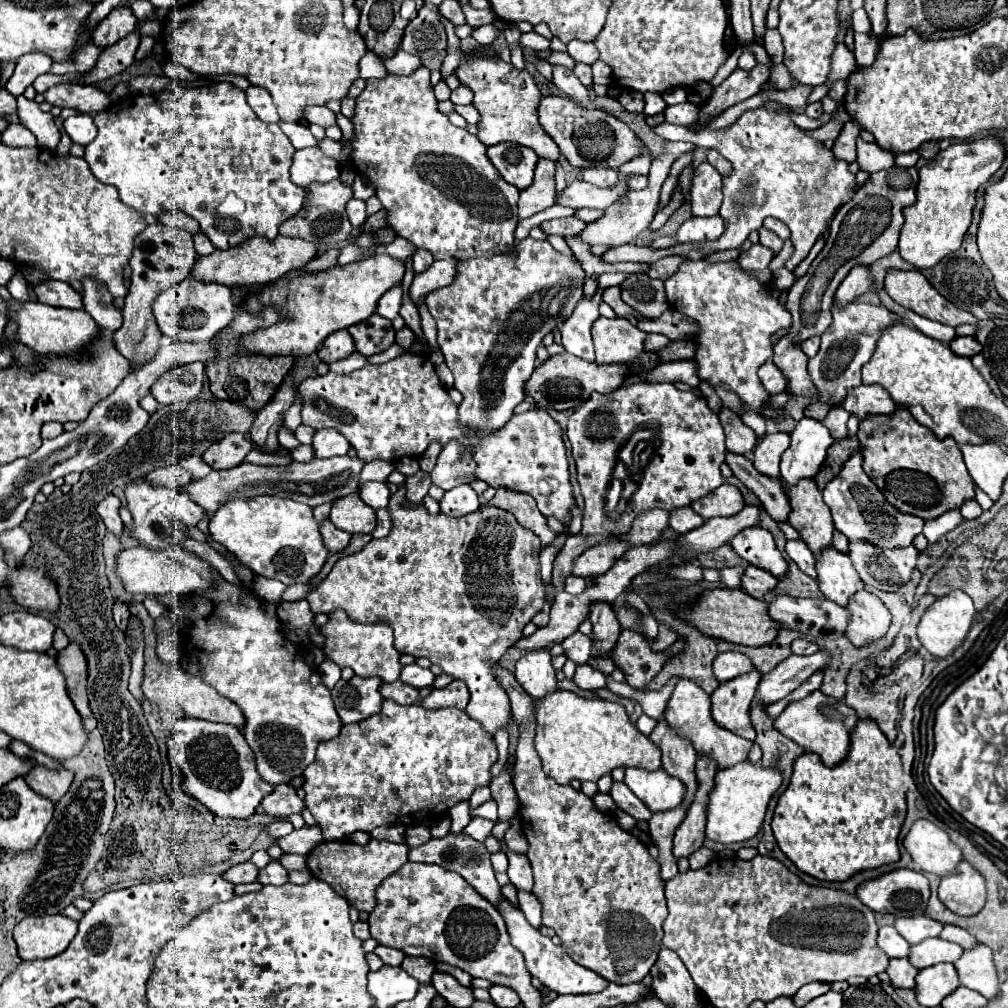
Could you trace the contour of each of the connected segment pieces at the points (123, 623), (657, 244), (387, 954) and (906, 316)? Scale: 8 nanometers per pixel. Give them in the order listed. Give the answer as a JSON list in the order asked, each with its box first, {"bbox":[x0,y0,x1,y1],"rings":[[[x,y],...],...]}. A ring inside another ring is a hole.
[{"bbox":[113,603,129,631],"rings":[[[115,603],[115,609],[113,609],[113,617],[115,617],[115,625],[119,627],[119,631],[127,631],[127,625],[129,625],[129,607],[127,603]]]},{"bbox":[653,217,723,249],"rings":[[[691,217],[687,219],[675,237],[659,237],[653,241],[653,249],[669,247],[671,243],[693,243],[693,241],[715,241],[723,233],[723,219],[715,217]]]},{"bbox":[373,945,405,965],"rings":[[[377,945],[373,953],[379,955],[385,965],[401,965],[401,961],[405,959],[405,953],[403,951],[391,949],[391,947],[383,947],[383,945]]]},{"bbox":[877,289,955,343],"rings":[[[879,289],[877,295],[879,295],[881,303],[883,303],[889,311],[895,311],[903,321],[909,321],[909,325],[917,327],[921,333],[929,335],[931,339],[937,339],[937,341],[941,341],[941,343],[949,343],[949,341],[955,337],[955,329],[953,329],[953,327],[943,325],[943,323],[937,323],[937,321],[931,321],[931,319],[925,319],[925,317],[921,317],[921,315],[917,315],[917,313],[905,309],[905,307],[901,307],[899,303],[895,303],[895,301],[887,295],[885,289]]]}]

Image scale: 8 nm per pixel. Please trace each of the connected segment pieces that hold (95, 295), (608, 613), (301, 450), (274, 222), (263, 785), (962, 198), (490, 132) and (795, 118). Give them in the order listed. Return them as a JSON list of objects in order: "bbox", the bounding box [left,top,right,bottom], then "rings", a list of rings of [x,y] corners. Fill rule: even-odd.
[{"bbox":[83,281,123,331],"rings":[[[83,281],[83,305],[85,311],[95,319],[95,323],[103,329],[109,331],[117,331],[123,323],[121,319],[121,311],[113,307],[113,297],[111,293],[105,289],[105,285],[97,283],[97,281]]]},{"bbox":[589,603,621,655],"rings":[[[591,603],[589,619],[593,623],[593,647],[597,655],[607,655],[621,631],[621,625],[617,623],[613,603]]]},{"bbox":[291,445,315,461],"rings":[[[299,445],[297,449],[291,451],[291,459],[295,461],[311,461],[315,457],[315,451],[311,445]]]},{"bbox":[85,83,305,249],"rings":[[[231,83],[179,87],[157,95],[129,95],[125,101],[95,113],[93,119],[99,133],[85,147],[85,159],[93,175],[101,183],[115,185],[119,199],[137,211],[159,215],[177,209],[191,215],[217,249],[237,247],[251,237],[275,239],[279,225],[303,207],[305,189],[289,179],[295,147],[277,123],[263,123],[247,105],[245,91]],[[229,193],[245,201],[243,213],[219,213],[219,205]]]},{"bbox":[169,717,273,819],"rings":[[[189,717],[175,721],[175,729],[169,735],[169,757],[175,771],[181,775],[177,787],[219,817],[247,819],[255,813],[261,799],[273,791],[273,785],[263,781],[257,773],[255,755],[245,743],[241,731],[225,723]]]},{"bbox":[899,139,1005,269],"rings":[[[981,139],[971,143],[953,143],[919,169],[917,201],[903,209],[905,223],[899,239],[899,253],[907,263],[917,269],[929,269],[945,255],[957,251],[971,223],[975,193],[1001,167],[1003,157],[1005,149],[999,139]]]},{"bbox":[455,53,559,161],"rings":[[[465,53],[459,67],[455,69],[455,75],[463,85],[467,85],[475,93],[473,105],[483,115],[481,123],[477,125],[479,141],[483,141],[487,147],[497,145],[501,141],[511,141],[533,149],[539,157],[551,161],[559,159],[559,147],[543,131],[543,127],[539,127],[539,119],[535,111],[539,107],[541,93],[527,69],[515,69],[511,63],[505,63],[501,57],[475,59],[471,53]]]},{"bbox":[789,112,821,130],"rings":[[[793,112],[789,114],[792,121],[801,129],[811,130],[821,126],[820,122],[817,119],[811,119],[805,113],[796,114]]]}]

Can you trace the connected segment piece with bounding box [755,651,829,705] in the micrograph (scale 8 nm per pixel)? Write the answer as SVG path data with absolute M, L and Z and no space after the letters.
M817 651L815 655L791 655L781 661L775 669L765 673L755 691L755 699L763 705L775 703L797 689L809 675L823 669L829 663L829 655Z

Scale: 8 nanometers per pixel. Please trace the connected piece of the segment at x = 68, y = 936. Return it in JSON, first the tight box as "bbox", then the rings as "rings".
{"bbox":[15,915,77,959],"rings":[[[27,915],[15,931],[19,957],[27,959],[47,959],[63,953],[73,937],[77,935],[77,921],[65,915]]]}

